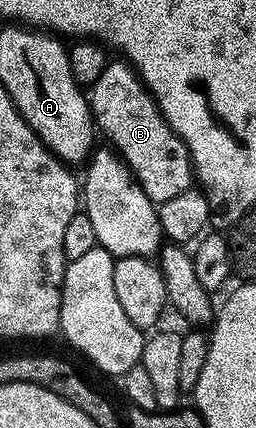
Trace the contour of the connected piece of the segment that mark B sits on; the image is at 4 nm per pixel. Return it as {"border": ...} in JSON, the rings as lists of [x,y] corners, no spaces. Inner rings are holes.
{"border":[[[126,61],[108,62],[107,67],[97,77],[97,81],[90,84],[89,102],[91,105],[91,116],[95,119],[95,126],[101,132],[108,144],[118,151],[120,159],[134,173],[135,179],[145,189],[145,193],[155,204],[169,201],[169,197],[177,197],[177,193],[185,193],[193,183],[193,172],[191,170],[191,155],[187,152],[187,146],[177,137],[177,133],[167,124],[162,115],[159,114],[159,106],[151,92],[143,86],[143,80],[139,72]]]}

